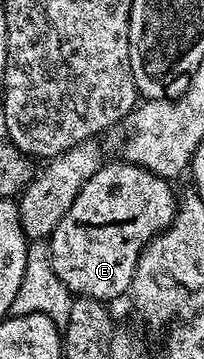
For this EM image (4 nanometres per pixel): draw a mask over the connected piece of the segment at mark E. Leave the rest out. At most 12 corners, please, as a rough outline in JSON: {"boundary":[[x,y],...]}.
{"boundary":[[104,162],[49,236],[72,296],[126,296],[170,182]]}

